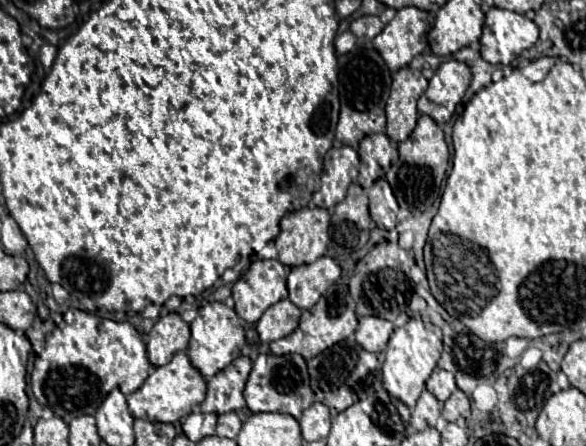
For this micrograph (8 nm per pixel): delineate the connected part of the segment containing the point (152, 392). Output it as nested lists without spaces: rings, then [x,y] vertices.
[[[177,353],[167,365],[151,369],[147,381],[135,393],[127,395],[127,405],[135,419],[175,423],[187,417],[189,413],[197,411],[203,399],[205,399],[205,379],[191,365],[187,353]]]

